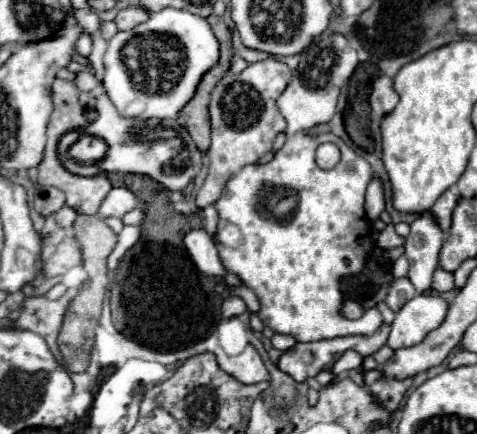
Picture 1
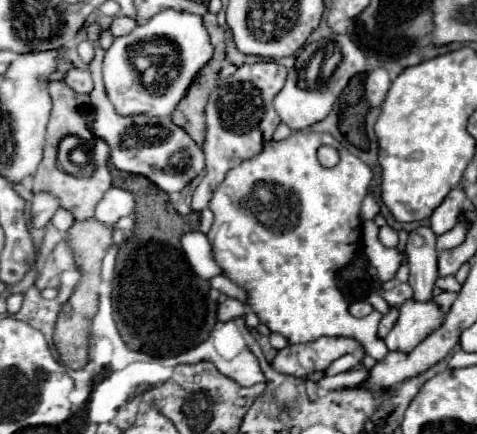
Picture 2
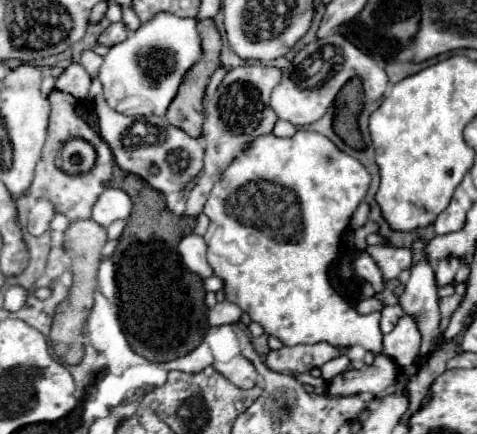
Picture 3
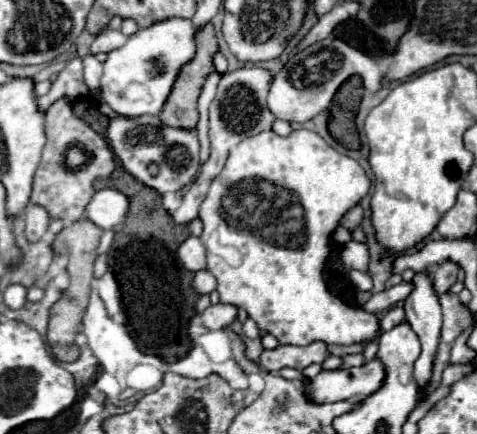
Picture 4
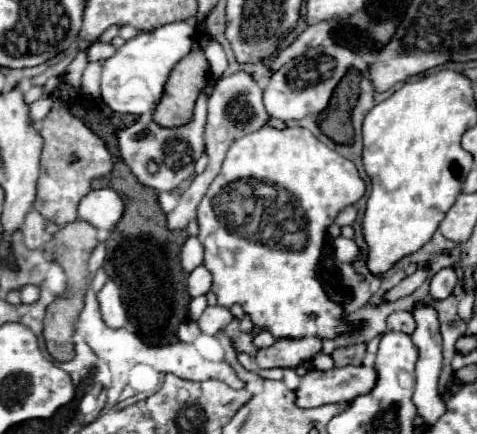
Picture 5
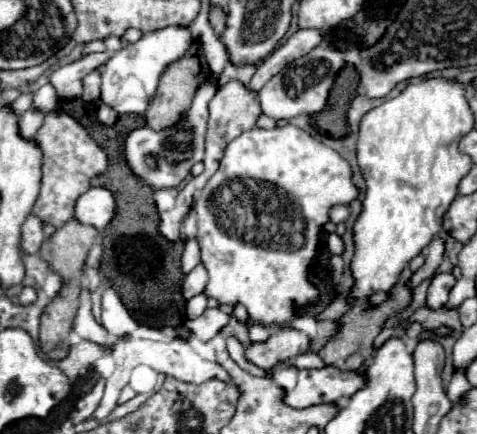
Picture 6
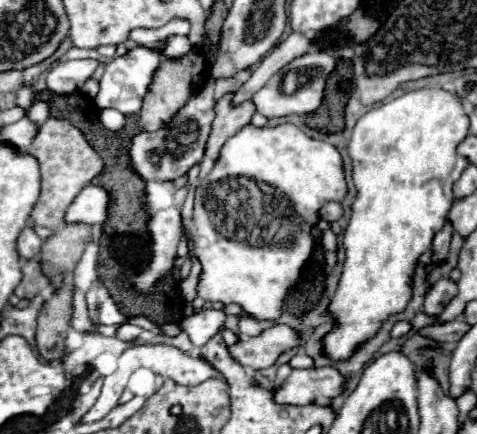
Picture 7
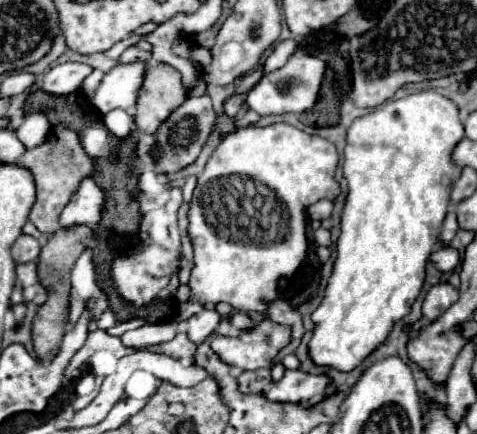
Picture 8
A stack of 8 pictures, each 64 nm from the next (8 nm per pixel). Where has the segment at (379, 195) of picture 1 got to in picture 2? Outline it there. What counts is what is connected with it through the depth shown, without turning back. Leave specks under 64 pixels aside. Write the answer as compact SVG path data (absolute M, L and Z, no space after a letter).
M368 194L368 196L364 198L362 210L360 210L360 218L362 218L362 222L366 222L366 220L374 220L374 218L378 216L378 212L380 212L380 204L376 202L374 194Z

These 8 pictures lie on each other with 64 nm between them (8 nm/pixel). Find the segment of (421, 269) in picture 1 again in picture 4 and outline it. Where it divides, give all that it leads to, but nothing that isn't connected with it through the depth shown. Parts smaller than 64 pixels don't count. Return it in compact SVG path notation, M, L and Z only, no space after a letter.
M416 272L412 278L412 292L404 300L406 320L410 322L412 330L418 334L422 342L422 352L414 366L414 376L420 386L430 380L432 374L432 360L438 348L440 326L442 326L442 310L438 296L432 288L432 280L426 272Z

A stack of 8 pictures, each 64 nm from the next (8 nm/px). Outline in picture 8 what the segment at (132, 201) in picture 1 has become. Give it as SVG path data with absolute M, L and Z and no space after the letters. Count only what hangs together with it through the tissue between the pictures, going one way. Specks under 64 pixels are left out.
M82 180L80 188L74 192L72 200L60 214L60 226L76 226L76 224L98 224L102 220L104 192L92 180Z

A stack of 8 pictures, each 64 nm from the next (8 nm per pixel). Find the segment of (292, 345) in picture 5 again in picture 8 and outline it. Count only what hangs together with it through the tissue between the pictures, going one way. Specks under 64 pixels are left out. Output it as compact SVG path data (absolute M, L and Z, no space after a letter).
M264 320L254 326L250 332L240 336L224 338L216 336L212 340L212 350L230 366L240 370L258 370L270 368L276 354L288 346L292 340L290 328Z

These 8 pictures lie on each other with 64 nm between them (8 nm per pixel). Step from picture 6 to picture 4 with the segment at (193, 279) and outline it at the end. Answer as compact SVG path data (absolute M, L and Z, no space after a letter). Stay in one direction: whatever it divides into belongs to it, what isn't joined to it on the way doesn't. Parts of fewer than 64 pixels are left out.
M208 270L196 272L196 276L194 276L194 290L196 292L210 294L212 290L216 290L216 286L218 286L218 282L216 282L216 278Z

